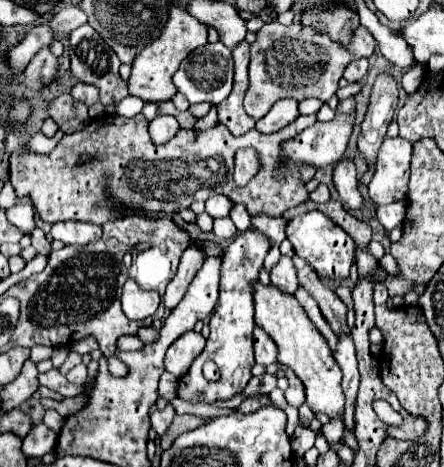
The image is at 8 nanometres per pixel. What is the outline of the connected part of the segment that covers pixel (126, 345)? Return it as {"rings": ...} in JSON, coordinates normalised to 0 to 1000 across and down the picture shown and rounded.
{"rings":[[[275,719],[261,739],[275,752],[304,752],[324,743],[324,734],[309,719]]]}

